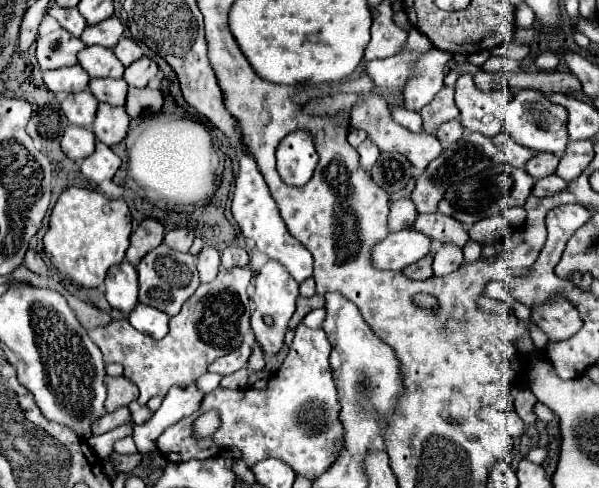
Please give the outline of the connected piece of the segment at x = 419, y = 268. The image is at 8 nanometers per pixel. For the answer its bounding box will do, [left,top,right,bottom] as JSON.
[405,252,433,280]

